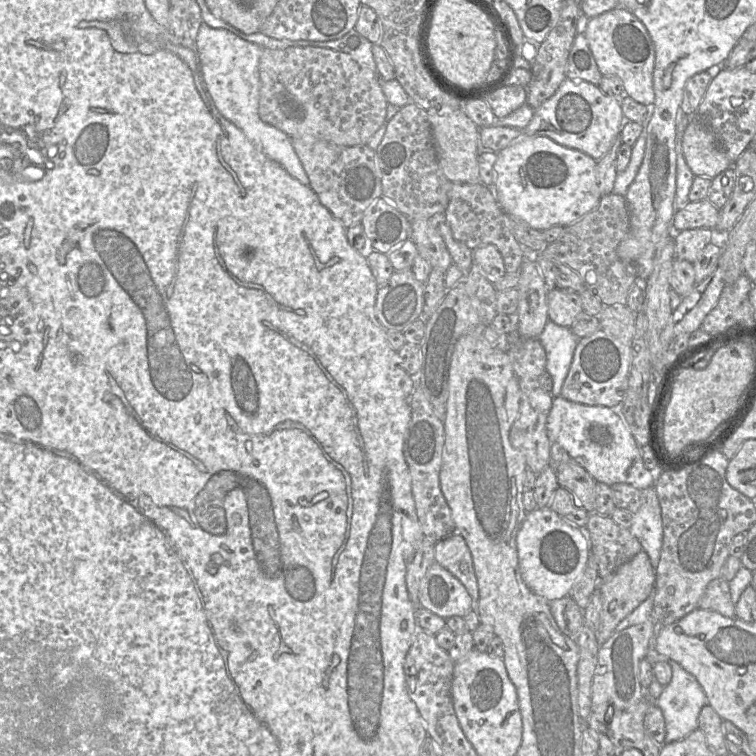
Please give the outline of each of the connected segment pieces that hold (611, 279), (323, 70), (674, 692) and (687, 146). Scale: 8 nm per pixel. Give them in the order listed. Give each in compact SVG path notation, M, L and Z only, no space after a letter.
M609 194L601 198L594 210L564 227L563 234L538 254L577 272L584 288L591 291L604 306L626 305L629 291L636 283L636 273L631 264L619 258L617 248L629 228L630 218L625 197Z
M318 47L262 49L259 74L259 117L290 138L313 136L339 146L365 145L385 121L388 102L377 73L360 66L347 53Z
M668 658L668 664L672 668L672 679L669 684L664 686L660 696L654 700L665 720L664 742L666 744L681 740L698 729L699 713L702 707L707 704L705 693L696 678L681 665L678 667L676 661L670 658Z
M690 117L682 147L686 163L695 176L713 179L732 166L713 133L696 117Z

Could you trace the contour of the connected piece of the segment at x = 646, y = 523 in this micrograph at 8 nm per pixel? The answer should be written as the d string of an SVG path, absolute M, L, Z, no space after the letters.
M654 486L643 491L645 492L645 502L633 514L629 531L640 542L652 567L656 569L660 560L663 540L661 507Z

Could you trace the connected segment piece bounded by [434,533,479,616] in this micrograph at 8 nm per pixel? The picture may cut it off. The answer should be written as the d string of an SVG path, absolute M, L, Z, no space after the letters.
M453 533L437 542L434 545L434 560L464 585L472 599L471 610L478 616L478 584L471 552L463 537Z

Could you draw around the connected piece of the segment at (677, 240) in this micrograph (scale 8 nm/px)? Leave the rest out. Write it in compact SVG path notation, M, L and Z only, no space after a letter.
M696 228L674 232L675 258L694 263L704 248L715 240L713 229Z

